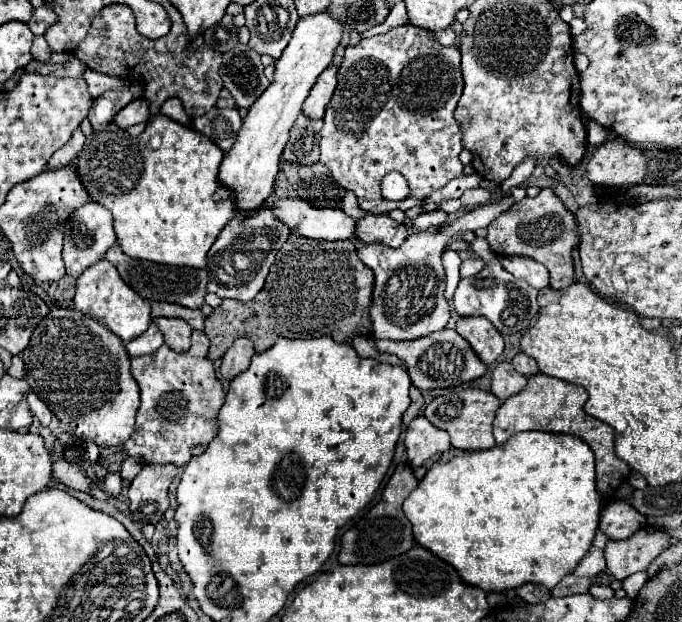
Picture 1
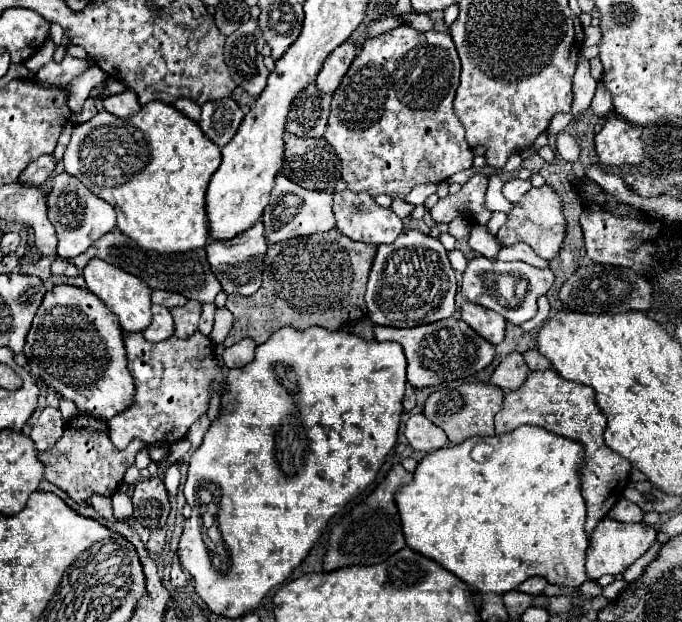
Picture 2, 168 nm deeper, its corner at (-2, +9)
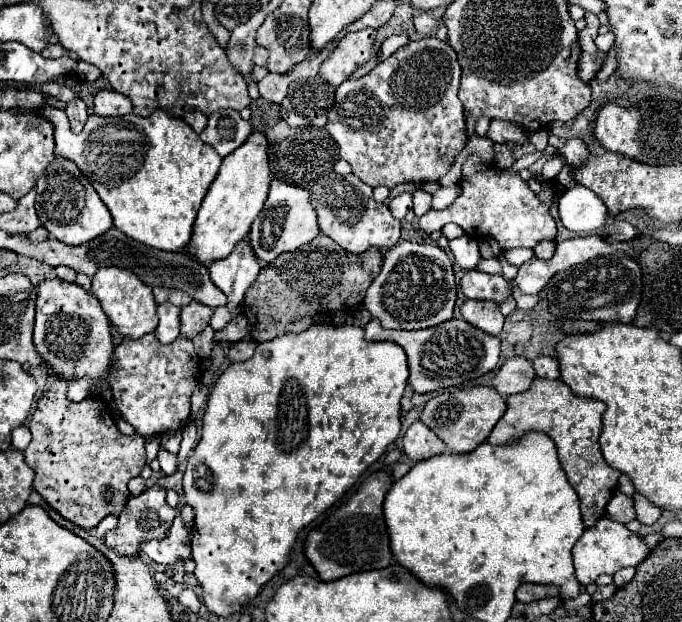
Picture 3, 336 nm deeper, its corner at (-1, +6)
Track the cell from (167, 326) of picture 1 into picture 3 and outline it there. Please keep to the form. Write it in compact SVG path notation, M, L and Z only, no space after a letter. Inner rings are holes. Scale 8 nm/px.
M191 301L187 307L181 309L181 337L193 339L197 333L201 333L201 329L209 325L211 315L213 315L211 307Z

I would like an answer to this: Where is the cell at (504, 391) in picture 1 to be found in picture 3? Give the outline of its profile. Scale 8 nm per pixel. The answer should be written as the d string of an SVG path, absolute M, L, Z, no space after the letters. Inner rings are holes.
M515 355L515 357L505 359L505 363L499 367L493 379L493 387L503 397L509 397L509 395L527 391L533 379L535 379L535 371L531 367L531 361L521 355Z

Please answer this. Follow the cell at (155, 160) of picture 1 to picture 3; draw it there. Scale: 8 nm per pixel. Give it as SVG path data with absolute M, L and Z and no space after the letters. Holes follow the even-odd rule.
M47 103L43 105L43 113L55 125L55 153L63 159L73 161L79 167L79 171L87 177L87 181L99 193L101 201L111 211L117 229L121 229L127 237L133 237L135 241L163 251L181 251L189 245L197 211L209 185L217 177L223 159L211 145L205 145L183 119L165 113L163 109L155 109L149 117L139 117L133 113L125 117L89 115L83 133L75 135L69 129L65 111L55 109Z

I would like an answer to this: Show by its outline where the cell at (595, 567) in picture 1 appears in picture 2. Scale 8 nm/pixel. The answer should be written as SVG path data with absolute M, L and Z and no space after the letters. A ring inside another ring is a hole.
M554 368L544 372L530 372L528 380L518 390L506 392L504 408L496 414L494 424L498 436L512 432L522 424L538 424L548 432L570 438L584 446L584 466L580 466L580 482L582 482L582 496L586 500L588 534L608 514L614 502L622 498L632 466L626 458L622 458L620 454L616 454L604 444L602 434L606 428L606 416L600 412L592 388L562 378Z

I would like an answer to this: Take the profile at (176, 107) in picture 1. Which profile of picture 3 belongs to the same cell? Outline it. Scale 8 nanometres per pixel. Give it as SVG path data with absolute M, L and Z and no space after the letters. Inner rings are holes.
M191 111L191 113L185 113L183 115L183 119L197 131L197 133L201 133L201 129L205 129L205 121L207 121L207 117L201 113L201 111Z

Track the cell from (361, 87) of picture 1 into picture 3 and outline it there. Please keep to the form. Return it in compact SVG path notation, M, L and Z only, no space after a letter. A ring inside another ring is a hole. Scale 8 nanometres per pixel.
M425 37L411 41L381 61L373 71L359 79L347 79L337 87L335 105L329 111L325 129L339 145L339 155L353 167L353 175L371 187L385 185L393 189L399 183L433 183L439 181L453 165L455 157L467 143L463 105L457 97L461 67L457 53L447 41Z

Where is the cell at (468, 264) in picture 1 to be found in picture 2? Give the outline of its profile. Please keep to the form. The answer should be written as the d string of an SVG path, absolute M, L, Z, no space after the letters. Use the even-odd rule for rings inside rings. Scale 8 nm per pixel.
M514 244L508 248L502 248L498 254L498 260L524 260L536 268L546 268L548 260L540 258L528 244Z

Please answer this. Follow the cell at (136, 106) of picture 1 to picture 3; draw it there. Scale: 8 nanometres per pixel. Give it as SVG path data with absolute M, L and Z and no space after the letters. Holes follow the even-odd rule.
M99 91L95 95L95 115L129 115L133 105L129 97L117 91Z

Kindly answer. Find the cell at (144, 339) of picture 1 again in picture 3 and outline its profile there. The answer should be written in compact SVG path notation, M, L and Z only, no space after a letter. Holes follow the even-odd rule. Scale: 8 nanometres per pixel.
M161 303L157 307L157 315L159 325L155 329L155 337L167 345L179 337L179 307L171 303Z

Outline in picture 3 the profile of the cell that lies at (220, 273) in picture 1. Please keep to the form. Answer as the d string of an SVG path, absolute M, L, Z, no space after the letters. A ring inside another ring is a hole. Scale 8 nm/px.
M243 239L235 245L233 253L221 261L209 265L213 283L227 295L227 309L231 315L239 313L245 291L253 285L261 271L261 261L253 253L249 239Z

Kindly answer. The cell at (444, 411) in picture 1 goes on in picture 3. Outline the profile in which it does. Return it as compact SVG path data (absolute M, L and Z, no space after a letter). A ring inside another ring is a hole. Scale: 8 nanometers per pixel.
M477 385L477 387L469 387L469 389L461 389L461 391L451 391L451 393L443 391L443 393L435 395L431 401L427 401L427 405L421 413L421 421L439 439L445 441L445 445L451 453L469 453L489 437L495 423L505 413L505 409L507 409L505 399L493 387Z

